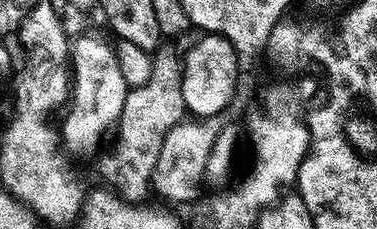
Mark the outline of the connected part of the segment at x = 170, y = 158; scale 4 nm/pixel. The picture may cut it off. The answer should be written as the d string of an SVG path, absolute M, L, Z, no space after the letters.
M225 115L203 116L201 118L184 118L164 138L164 146L160 146L160 158L156 158L152 188L159 192L170 204L186 204L189 200L197 201L198 187L207 179L206 167L213 143L225 124Z

